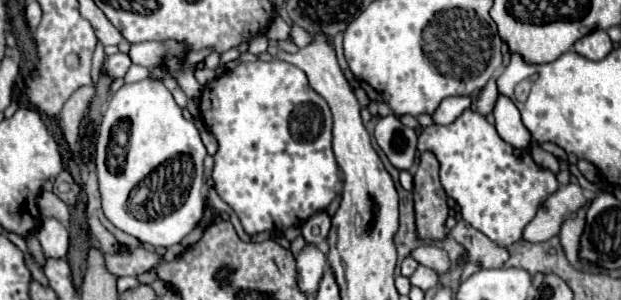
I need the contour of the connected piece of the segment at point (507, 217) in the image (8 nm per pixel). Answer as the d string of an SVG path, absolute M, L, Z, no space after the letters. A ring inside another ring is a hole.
M471 109L451 125L425 127L417 149L437 155L443 189L459 203L463 219L495 243L513 245L519 241L537 207L559 187L555 173L539 169L527 153L523 159L517 159L513 147L497 135L495 125Z

